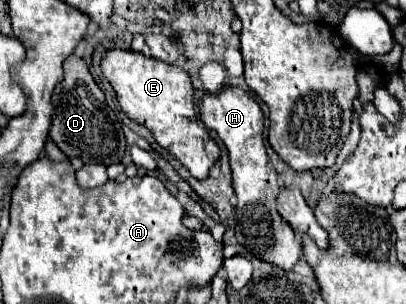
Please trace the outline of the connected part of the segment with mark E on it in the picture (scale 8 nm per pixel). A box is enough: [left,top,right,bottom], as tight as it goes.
[100,49,220,179]

